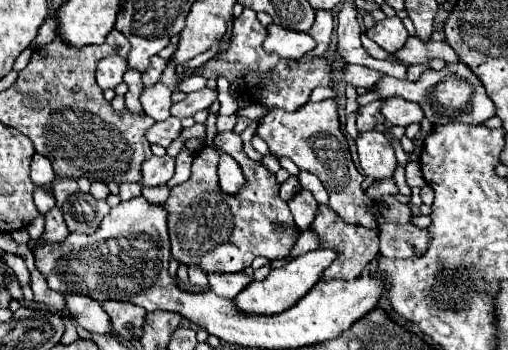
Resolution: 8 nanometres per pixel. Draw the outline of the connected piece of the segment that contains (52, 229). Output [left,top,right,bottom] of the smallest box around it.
[34,207,68,245]

